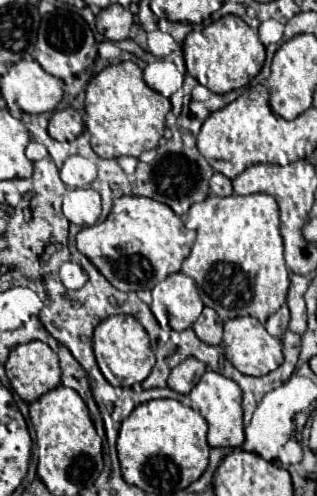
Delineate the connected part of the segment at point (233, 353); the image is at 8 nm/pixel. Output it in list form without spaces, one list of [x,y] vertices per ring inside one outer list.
[[[239,316],[225,322],[225,334],[223,334],[223,346],[225,346],[225,358],[241,372],[249,376],[265,376],[279,368],[283,364],[283,352],[281,352],[281,340],[273,338],[265,326],[251,316]]]

